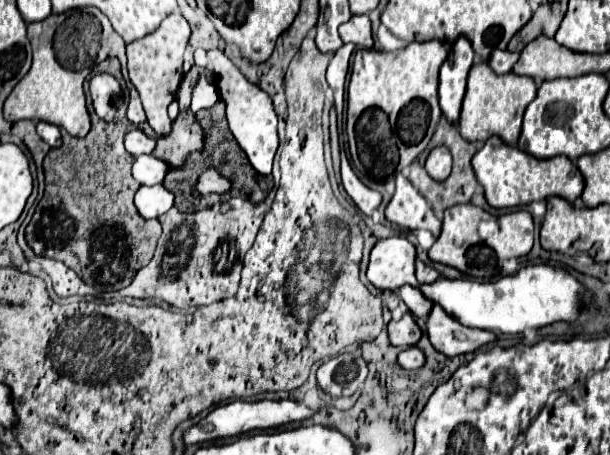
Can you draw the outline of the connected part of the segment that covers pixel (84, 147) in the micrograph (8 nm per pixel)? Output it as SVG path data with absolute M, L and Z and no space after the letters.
M90 106L90 118L92 128L84 138L74 138L66 130L62 130L62 146L46 154L46 190L36 210L38 222L30 222L26 226L26 242L36 254L64 262L86 284L96 286L102 292L112 292L126 288L132 282L134 272L138 272L144 264L148 264L148 260L152 260L162 228L152 226L150 232L146 220L132 220L132 156L124 148L124 134L132 128L132 124L126 120L124 108L120 108L120 112L116 114L116 122L106 122L98 118Z

